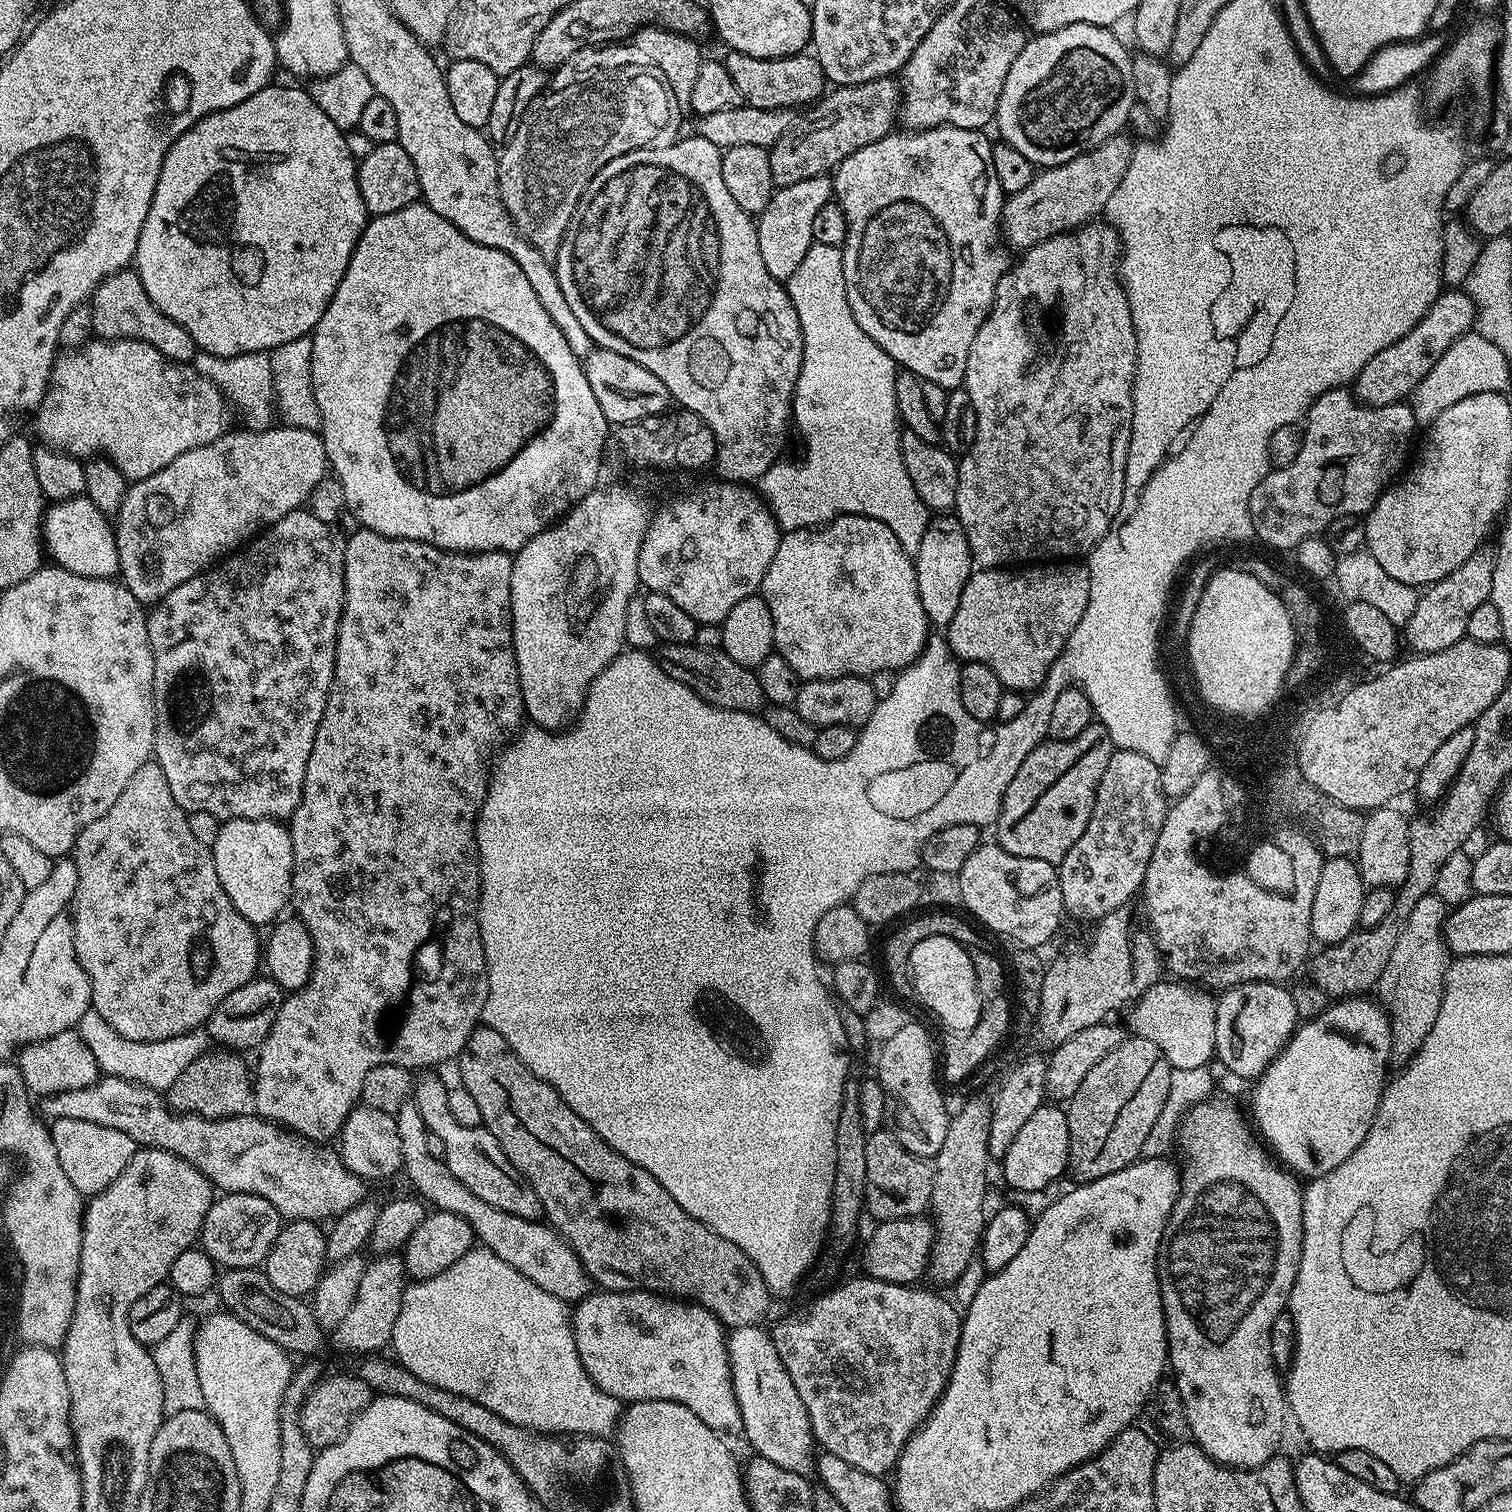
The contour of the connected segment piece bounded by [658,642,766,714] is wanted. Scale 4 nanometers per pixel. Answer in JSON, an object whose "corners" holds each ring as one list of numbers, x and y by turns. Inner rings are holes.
{"corners":[[666,644,659,645,660,656,658,662,670,678,682,682,687,688,692,688,703,698,707,704,715,708,725,708,735,712,759,713,765,707,766,701,762,694,762,686,758,686,755,671,746,666,738,666,734,658,727,656,723,650,702,650,691,644]]}

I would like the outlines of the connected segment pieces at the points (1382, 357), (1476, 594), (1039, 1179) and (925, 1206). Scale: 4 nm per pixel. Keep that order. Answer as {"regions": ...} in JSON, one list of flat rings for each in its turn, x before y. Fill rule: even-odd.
{"regions":[[[1441,291,1440,297,1433,302,1432,309,1405,336,1386,346,1386,350,1378,350,1378,354,1374,354,1374,358,1362,366,1354,381,1356,399,1362,404,1369,404,1371,408,1407,401,1452,344,1473,331,1477,315,1476,303,1467,292]],[[1491,551,1475,552,1458,570,1446,574,1438,583,1423,589,1414,614,1403,625,1402,636,1408,639,1411,651,1416,654,1446,650,1446,646,1454,646,1459,640,1467,637,1467,626,1470,614,1482,603,1490,600,1492,595,1492,575,1496,569]],[[1041,1106,1034,1114,1030,1114,1030,1122,1018,1130,1018,1138,1014,1138,1010,1150,1002,1158,1005,1182,1020,1192,1040,1192,1050,1187,1060,1175,1065,1175,1068,1167,1068,1114,1063,1107,1048,1107]],[[881,1130,869,1132,866,1142,866,1184,864,1186,864,1202,866,1212,876,1216,877,1221,906,1220,910,1216,918,1216,929,1211,934,1190,933,1165,925,1157,915,1156,902,1142,895,1131]]]}

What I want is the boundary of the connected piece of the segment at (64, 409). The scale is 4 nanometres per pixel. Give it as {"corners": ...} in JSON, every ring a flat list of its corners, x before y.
{"corners":[[93,338,87,344,82,345,81,348,65,351,63,354,57,355,56,359,53,360,52,373,48,379,48,389,44,391,42,402,34,413,34,421,36,420,36,432,44,439,41,441,47,447,57,448,58,451,77,458,101,456,110,459,114,462,114,466,118,466,118,470,128,481,135,482,150,478,150,474,158,474,158,470,162,470,162,466,170,466,170,462,174,462,174,458,178,458,178,454,186,454,186,450,206,446,218,439,219,436,224,435,230,428,228,412,230,413,228,401,202,373,196,371,195,367,188,364,179,364,177,360,166,358,158,350,154,350,154,346,150,346,141,340,111,341]]}

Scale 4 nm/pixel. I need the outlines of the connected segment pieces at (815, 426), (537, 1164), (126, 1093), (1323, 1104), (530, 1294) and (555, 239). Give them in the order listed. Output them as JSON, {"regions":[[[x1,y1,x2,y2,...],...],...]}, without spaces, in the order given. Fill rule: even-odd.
{"regions":[[[813,242,806,250,806,258,798,262,798,268,786,281,788,296,798,314,798,322,804,339,804,357,798,374,796,389,792,395,794,428,800,431,804,443,801,460,781,458,762,474,758,492,772,512,776,524,784,532,797,532,799,528,823,526,829,520,841,516,869,516,878,518,894,530,894,538,902,542,902,550,916,553,922,546,922,534,926,534,930,510,918,498,906,474,906,466,900,449,902,425,896,412,894,382,898,365,858,326,846,298,844,254,840,248,822,246]],[[477,1026,468,1039,467,1048,458,1057,459,1064,459,1083,470,1094,470,1098,474,1098,474,1102,478,1102,478,1110,482,1110,483,1127,487,1128,490,1134,494,1134,494,1138,498,1138,498,1146,502,1146,506,1158,510,1158,510,1162,516,1167,520,1177,532,1187,534,1194,538,1194,543,1219,557,1230,573,1248,574,1254,581,1260,589,1277,595,1283,597,1280,600,1283,597,1285,601,1289,610,1292,655,1292,661,1296,701,1304,703,1308,714,1313,720,1319,721,1324,729,1329,757,1326,761,1323,760,1319,767,1314,774,1296,769,1292,762,1274,758,1274,758,1266,754,1266,754,1262,750,1262,750,1258,746,1258,746,1254,742,1254,742,1250,738,1250,738,1246,734,1246,734,1242,726,1242,726,1238,722,1238,722,1234,710,1230,710,1226,706,1226,702,1222,698,1222,698,1218,686,1214,686,1210,682,1210,682,1206,678,1206,676,1199,669,1194,666,1186,662,1186,662,1182,658,1182,654,1178,654,1174,650,1174,642,1166,630,1162,625,1156,614,1151,582,1118,578,1118,578,1114,574,1114,574,1110,570,1110,570,1106,566,1106,563,1098,548,1083,539,1080,520,1061,518,1054,514,1054,514,1050,510,1050,506,1038,502,1038,502,1034,498,1034,498,1030,487,1026]],[[104,1074,90,1086,43,1097,38,1112,48,1122,62,1118,98,1122,98,1126,130,1134,138,1146,173,1152,194,1165,221,1193,241,1192,266,1198,288,1222,324,1222,327,1216,341,1216,366,1199,365,1181,346,1167,339,1151,304,1141,256,1114,211,1120,195,1112,177,1112,159,1091,138,1081]],[[1361,994,1337,999,1335,1002,1329,1003,1323,1012,1319,1012,1310,1020,1303,1021,1292,1033,1287,1046,1268,1063,1268,1067,1260,1073,1258,1079,1253,1083,1257,1083,1252,1088,1252,1116,1256,1119,1257,1128,1257,1130,1255,1128,1255,1131,1262,1137,1263,1143,1274,1153,1275,1159,1287,1171,1297,1177,1315,1178,1324,1176,1330,1170,1334,1170,1334,1166,1342,1166,1342,1162,1346,1162,1346,1158,1350,1158,1350,1154,1354,1154,1354,1150,1358,1150,1358,1146,1362,1146,1362,1138,1366,1138,1366,1134,1376,1117,1380,1097,1383,1096,1386,1087,1384,1075,1387,1074,1388,1064,1390,1065,1392,1060,1392,1024,1389,1022,1388,1013,1384,1011,1383,1007,1375,999,1372,999,1372,1001,1367,1000,1367,998,1367,995]],[[473,1246,466,1255,458,1258,458,1262,454,1262,454,1266,444,1268,430,1278,409,1283,405,1287,402,1306,398,1310,398,1322,394,1322,390,1348,396,1351,395,1359,403,1364,406,1370,410,1370,410,1374,422,1378,422,1382,430,1382,442,1390,450,1390,456,1396,470,1398,486,1410,506,1418,506,1422,515,1424,517,1428,526,1428,541,1434,575,1434,604,1438,615,1429,620,1418,621,1401,603,1392,586,1374,586,1370,578,1358,569,1305,559,1300,554,1294,548,1294,546,1290,542,1290,541,1286,535,1285,530,1278,524,1277,513,1266,507,1265,491,1250,483,1246]],[[645,26,639,29,631,37,631,40,632,44,628,44,629,42,623,44,609,42,603,46,583,48,582,50,578,50,578,54,574,54,565,64,555,69,551,73,544,91,534,98,534,102,530,102,526,114,522,114,522,118,518,122,518,130,514,130,514,138,510,138,510,142,503,145,502,151,499,153,498,186,500,187,502,202,508,212,508,217,514,222,514,226,520,231,520,235,531,242,544,256,549,258,555,257,556,251,560,248,562,238,570,231,574,223,574,217,580,208,582,194,586,190,586,186,594,178,594,174,598,174,598,170,602,170,602,166,606,166,606,162,610,162,622,154,630,154,639,148,647,148,655,145,657,143,656,136,662,135,671,126,672,96,668,93,668,87,672,84,672,76,664,69,664,60,688,60,680,68,681,93,688,93,692,89,694,78,698,76,698,66,702,59,702,53,700,53,699,46,687,35,665,30,659,26]]]}

